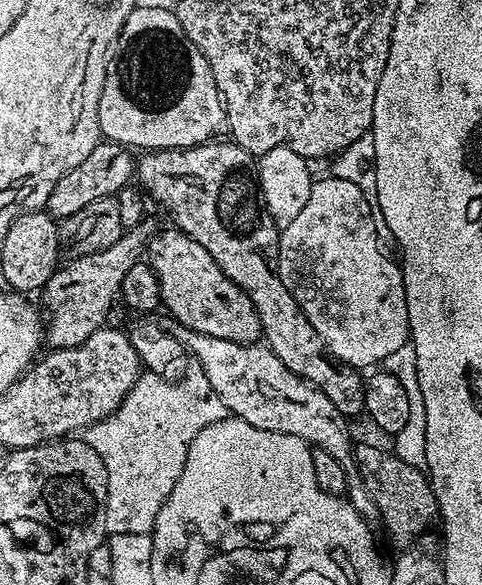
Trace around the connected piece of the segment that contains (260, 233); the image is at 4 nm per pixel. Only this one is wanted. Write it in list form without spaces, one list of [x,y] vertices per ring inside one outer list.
[[[211,140],[201,147],[200,152],[183,152],[181,150],[160,150],[146,152],[137,159],[136,178],[141,189],[151,198],[154,197],[164,209],[177,229],[183,230],[196,244],[208,251],[208,256],[220,264],[224,276],[232,280],[252,300],[256,308],[256,316],[260,316],[260,328],[265,345],[276,354],[296,376],[308,384],[324,392],[345,416],[361,415],[366,409],[366,384],[355,367],[344,364],[330,354],[330,349],[320,340],[316,328],[308,324],[308,316],[296,304],[292,292],[284,288],[284,280],[278,264],[278,247],[276,245],[280,233],[274,225],[274,217],[266,211],[260,201],[260,187],[256,173],[255,155],[249,154],[245,148],[233,140]]]

